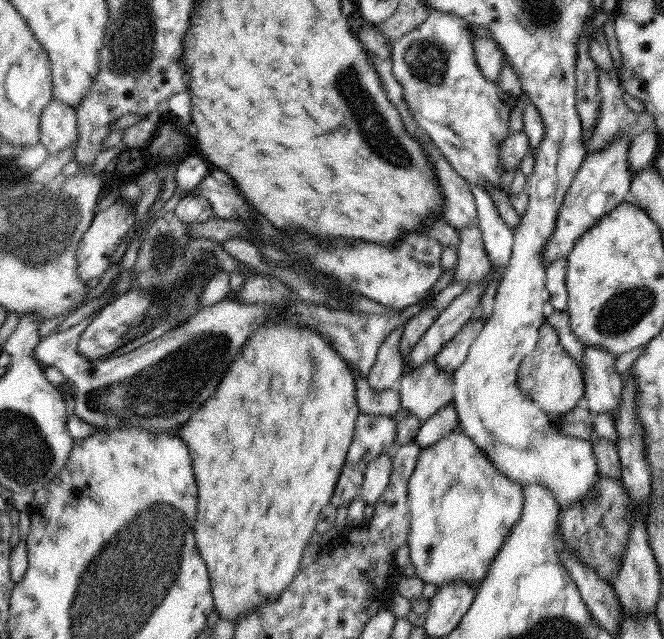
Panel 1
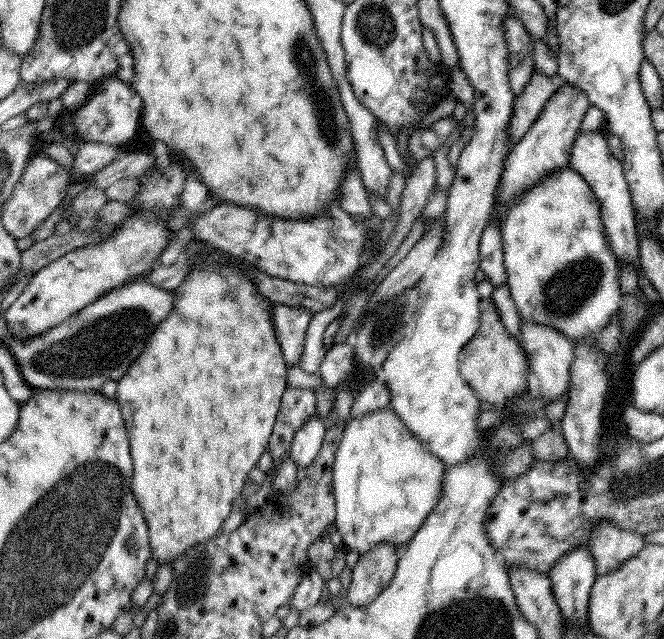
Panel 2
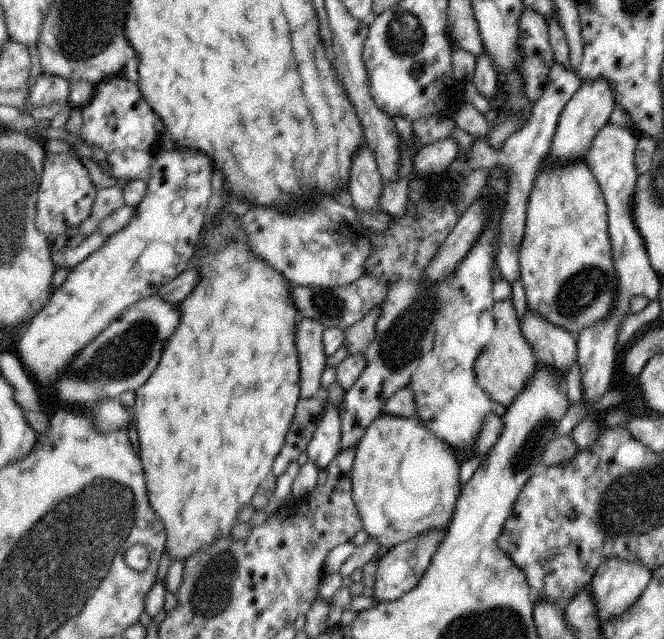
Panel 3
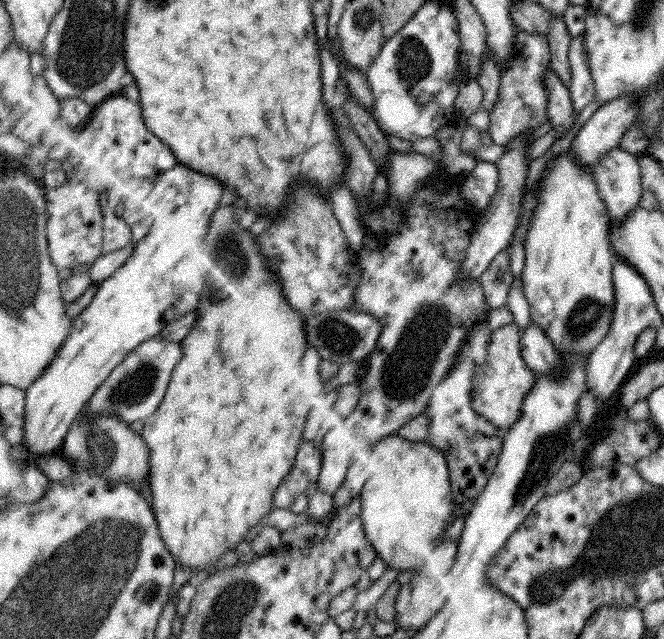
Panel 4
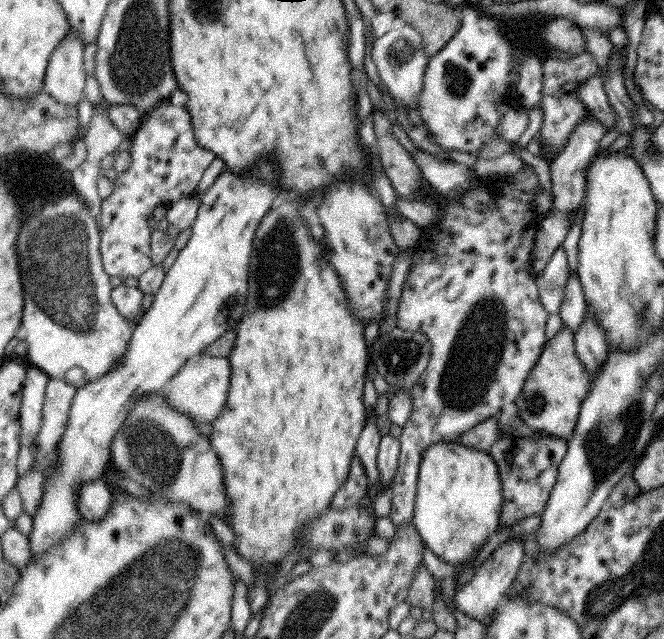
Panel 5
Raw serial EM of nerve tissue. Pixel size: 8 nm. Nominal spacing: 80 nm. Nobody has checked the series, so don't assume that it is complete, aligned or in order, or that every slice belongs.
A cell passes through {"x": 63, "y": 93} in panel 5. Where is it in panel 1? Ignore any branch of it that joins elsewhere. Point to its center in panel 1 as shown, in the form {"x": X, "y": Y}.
{"x": 60, "y": 130}

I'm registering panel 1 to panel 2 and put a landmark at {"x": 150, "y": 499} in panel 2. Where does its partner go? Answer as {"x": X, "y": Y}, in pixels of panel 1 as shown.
{"x": 210, "y": 542}

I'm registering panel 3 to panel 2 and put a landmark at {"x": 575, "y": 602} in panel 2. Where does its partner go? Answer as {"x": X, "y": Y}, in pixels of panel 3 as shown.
{"x": 585, "y": 626}

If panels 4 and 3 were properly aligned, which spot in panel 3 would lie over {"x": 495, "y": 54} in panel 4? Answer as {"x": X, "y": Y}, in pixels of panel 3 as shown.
{"x": 489, "y": 23}

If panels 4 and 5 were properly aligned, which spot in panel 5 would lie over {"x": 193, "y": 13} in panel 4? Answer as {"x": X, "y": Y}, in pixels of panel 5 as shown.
{"x": 244, "y": 31}

